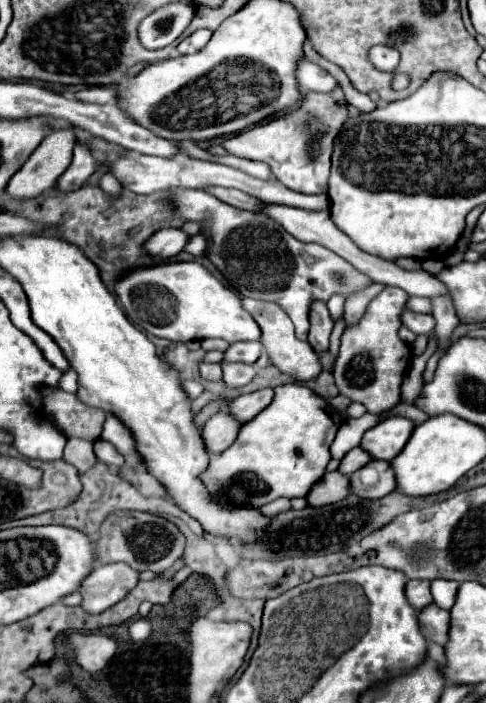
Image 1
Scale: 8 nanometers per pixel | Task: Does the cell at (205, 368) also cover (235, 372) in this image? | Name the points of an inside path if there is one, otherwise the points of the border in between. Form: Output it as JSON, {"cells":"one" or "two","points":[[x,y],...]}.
{"cells":"two","points":[[220,362],[223,371],[223,380]]}

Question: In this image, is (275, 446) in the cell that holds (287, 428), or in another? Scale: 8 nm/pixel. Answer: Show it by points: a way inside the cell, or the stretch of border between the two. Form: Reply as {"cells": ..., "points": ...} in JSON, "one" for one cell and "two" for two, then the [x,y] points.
{"cells":"one","points":[[279,445]]}

